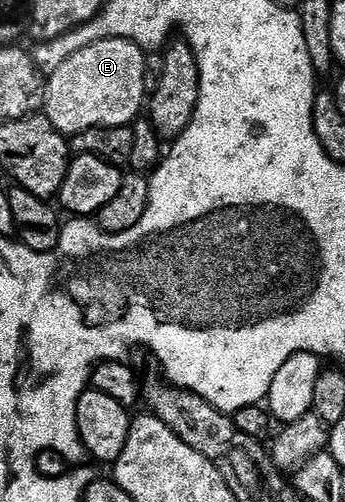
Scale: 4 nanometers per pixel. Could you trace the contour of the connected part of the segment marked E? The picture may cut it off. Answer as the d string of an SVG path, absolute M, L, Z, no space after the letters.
M105 37L99 43L91 43L75 51L75 55L67 59L67 63L61 64L56 71L48 74L45 81L43 115L60 133L66 135L82 133L88 129L114 129L120 125L132 126L133 122L138 120L140 113L137 112L140 109L142 112L147 101L145 53L146 50L134 41L114 37Z

